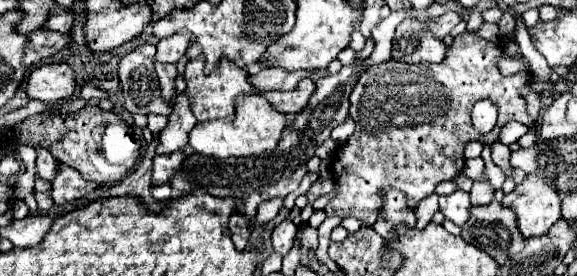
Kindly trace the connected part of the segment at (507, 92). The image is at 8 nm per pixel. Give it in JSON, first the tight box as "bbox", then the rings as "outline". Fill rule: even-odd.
{"bbox":[325,32,533,226],"outline":[[[463,32],[455,36],[455,42],[447,50],[447,58],[441,64],[403,64],[389,60],[383,64],[375,64],[367,72],[363,72],[351,92],[349,110],[349,116],[355,120],[357,128],[355,134],[333,152],[333,178],[339,184],[339,194],[325,206],[325,214],[337,218],[353,216],[365,226],[373,226],[379,218],[379,212],[383,210],[383,188],[397,188],[405,192],[407,206],[415,212],[417,204],[423,198],[431,196],[439,182],[455,178],[461,172],[465,164],[463,148],[467,142],[477,140],[485,146],[491,146],[497,140],[501,126],[509,120],[531,126],[533,120],[529,118],[525,98],[521,96],[521,88],[529,86],[531,74],[529,70],[523,70],[513,76],[503,76],[497,68],[503,56],[503,42],[489,42],[483,40],[479,34]],[[483,98],[491,100],[499,110],[499,120],[487,136],[477,134],[471,124],[471,108],[477,100]]]}

